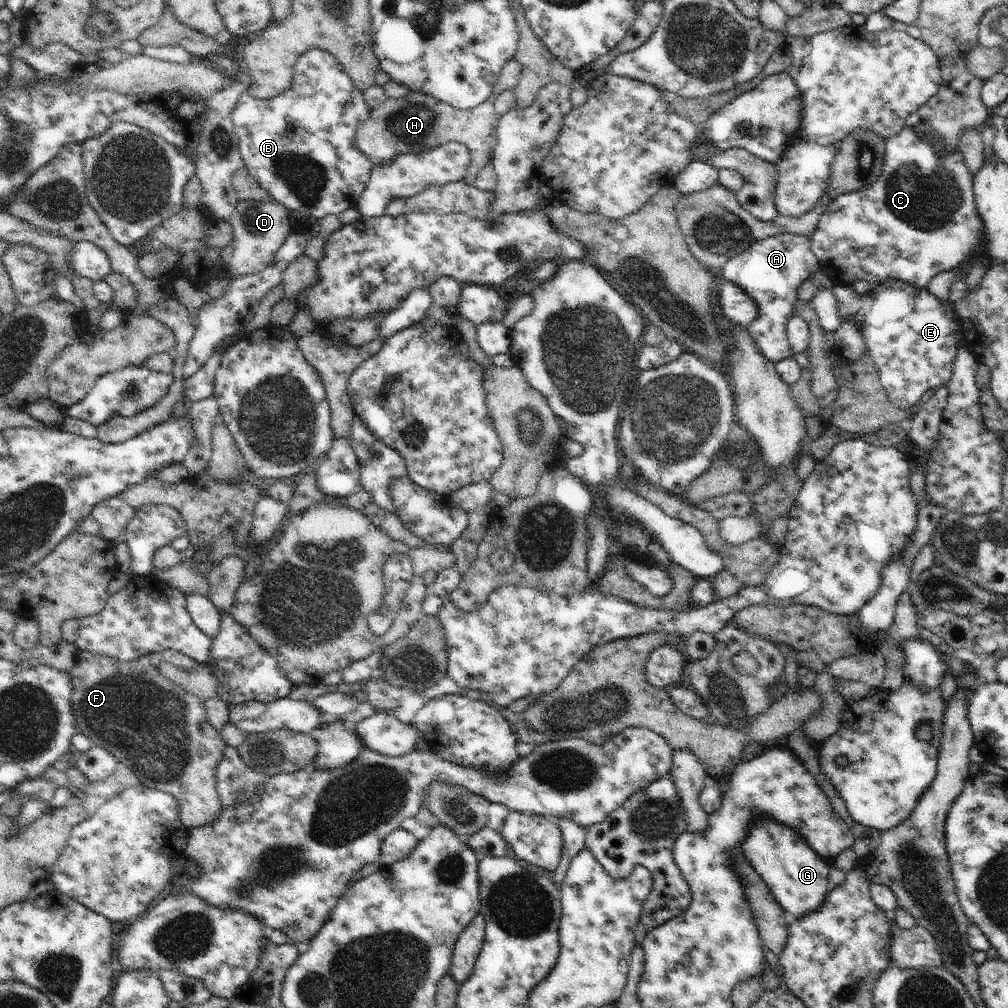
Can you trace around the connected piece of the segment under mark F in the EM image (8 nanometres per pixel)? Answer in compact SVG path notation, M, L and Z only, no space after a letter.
M168 649L148 654L138 660L124 662L115 658L95 655L88 651L77 653L76 664L70 670L72 676L72 712L76 716L78 732L86 734L92 744L111 752L120 763L124 763L140 779L142 785L166 794L171 794L180 804L180 822L187 829L209 826L218 820L222 804L218 798L216 770L224 758L227 744L221 732L210 724L204 701L186 692L178 683L160 673L160 664L168 662L184 667L186 672L198 668L197 661Z

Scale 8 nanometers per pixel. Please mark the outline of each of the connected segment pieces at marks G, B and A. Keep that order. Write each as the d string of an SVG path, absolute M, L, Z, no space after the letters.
M760 816L756 824L750 824L748 836L740 848L782 908L789 910L797 919L808 916L824 904L831 888L830 862L818 856L808 842L804 842L800 832L776 822L772 816Z
M325 50L306 51L297 60L294 70L290 86L278 96L268 99L244 96L236 102L230 120L238 135L240 154L252 178L289 211L304 214L306 218L339 216L347 208L356 208L372 172L373 162L355 143L356 130L368 118L371 108L340 62Z
M778 232L776 235L762 238L762 240L754 240L742 254L731 258L722 270L722 274L726 276L728 281L736 284L740 290L746 292L758 304L758 318L752 324L748 324L747 330L750 332L752 340L756 342L762 356L774 363L780 362L785 357L793 356L787 337L787 324L790 318L796 314L800 304L797 297L798 289L806 280L822 271L818 258L810 248L810 243L811 238L806 238L806 236Z

